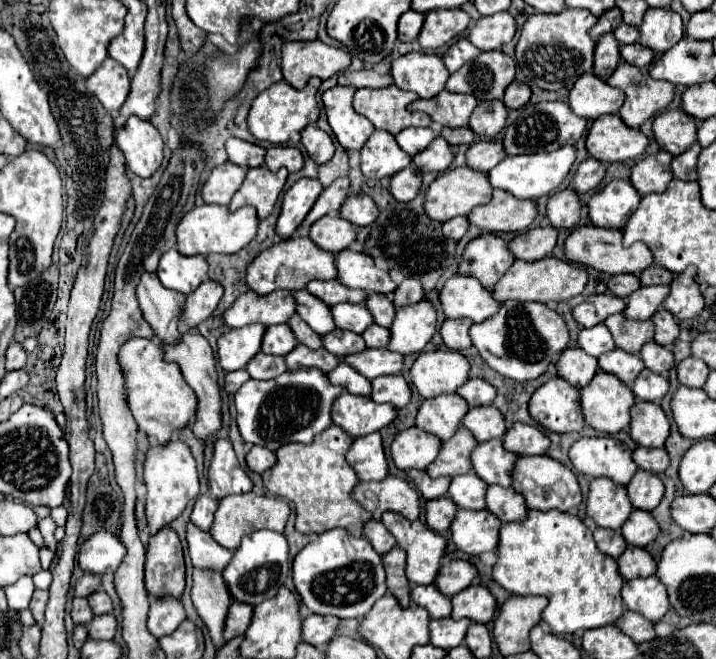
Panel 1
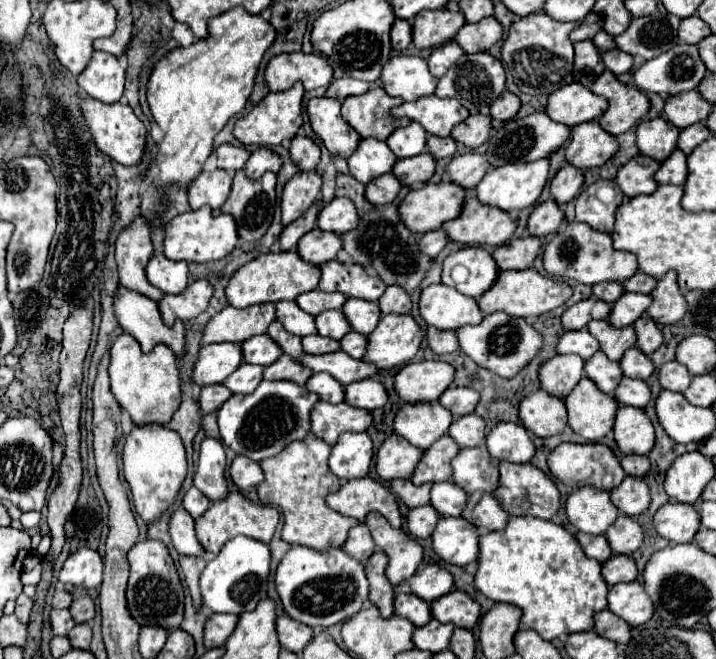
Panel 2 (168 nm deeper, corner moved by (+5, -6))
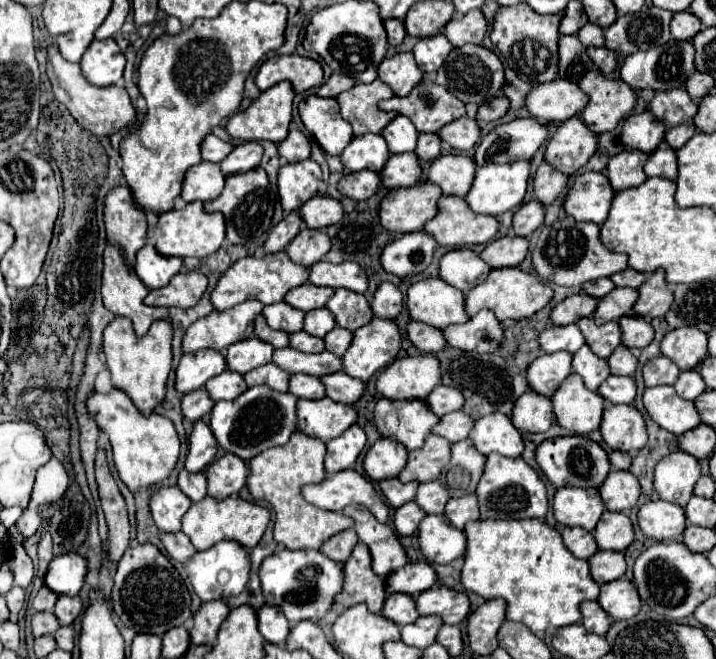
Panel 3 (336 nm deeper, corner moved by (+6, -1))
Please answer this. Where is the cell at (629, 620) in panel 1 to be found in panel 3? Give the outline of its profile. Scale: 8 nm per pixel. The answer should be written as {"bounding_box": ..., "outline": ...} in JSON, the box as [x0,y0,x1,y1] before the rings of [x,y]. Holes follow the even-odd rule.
{"bounding_box":[580,600,610,636],"outline":[[[584,600],[580,604],[580,612],[582,612],[582,626],[588,630],[588,632],[594,632],[594,634],[600,634],[604,636],[608,630],[610,630],[610,616],[598,606],[596,600]]]}

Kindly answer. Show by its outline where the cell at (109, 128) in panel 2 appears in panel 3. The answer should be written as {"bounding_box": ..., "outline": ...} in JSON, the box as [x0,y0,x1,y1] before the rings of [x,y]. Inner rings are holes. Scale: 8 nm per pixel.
{"bounding_box":[46,44,134,136],"outline":[[[56,44],[48,46],[46,74],[48,74],[48,80],[52,84],[52,92],[54,92],[56,100],[60,104],[64,104],[70,110],[70,114],[74,116],[74,120],[80,126],[84,126],[86,130],[90,130],[92,134],[110,136],[112,130],[120,130],[120,128],[132,124],[134,108],[132,108],[132,102],[128,98],[126,88],[116,86],[116,84],[112,84],[112,86],[94,86],[94,84],[90,84],[84,78],[82,70],[80,70],[80,64],[64,60],[62,54],[58,52]]]}

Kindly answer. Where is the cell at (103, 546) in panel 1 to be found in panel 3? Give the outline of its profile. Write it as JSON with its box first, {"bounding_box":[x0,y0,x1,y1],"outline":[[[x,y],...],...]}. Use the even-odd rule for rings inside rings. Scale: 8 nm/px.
{"bounding_box":[44,554,86,596],"outline":[[[62,554],[48,564],[44,584],[58,596],[76,596],[86,578],[86,560],[80,554]]]}

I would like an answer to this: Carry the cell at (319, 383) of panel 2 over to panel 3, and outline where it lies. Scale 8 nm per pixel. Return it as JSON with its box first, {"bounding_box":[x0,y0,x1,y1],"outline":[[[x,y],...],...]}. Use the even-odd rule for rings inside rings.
{"bounding_box":[288,374,326,400],"outline":[[[306,374],[290,376],[288,392],[298,398],[308,398],[308,400],[318,400],[318,398],[326,396],[326,392],[322,390],[322,382],[318,382],[318,378],[314,378],[314,376],[306,376]]]}

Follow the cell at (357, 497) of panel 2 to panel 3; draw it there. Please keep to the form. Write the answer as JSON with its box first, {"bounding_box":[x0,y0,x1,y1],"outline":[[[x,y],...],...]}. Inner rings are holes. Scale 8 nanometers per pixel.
{"bounding_box":[302,470,390,522],"outline":[[[340,470],[318,484],[308,484],[302,488],[302,498],[312,506],[322,510],[340,512],[348,504],[360,504],[368,508],[378,522],[388,522],[390,508],[376,494],[370,480],[356,470]]]}

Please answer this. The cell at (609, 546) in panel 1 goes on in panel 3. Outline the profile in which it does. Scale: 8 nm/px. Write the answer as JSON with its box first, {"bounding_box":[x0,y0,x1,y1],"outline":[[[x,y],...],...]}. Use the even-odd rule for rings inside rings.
{"bounding_box":[562,528,598,560],"outline":[[[564,528],[564,530],[562,530],[562,540],[564,540],[566,548],[568,548],[576,558],[588,560],[588,558],[598,550],[592,532],[582,530],[582,528]]]}

